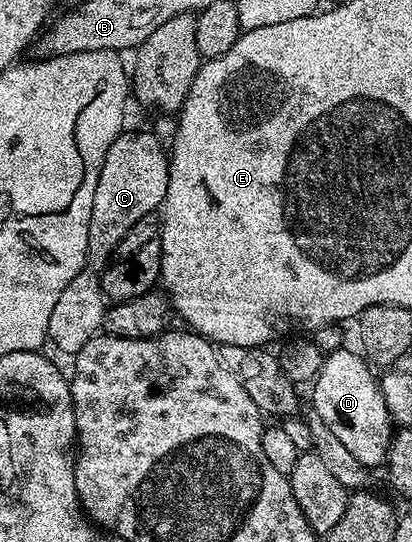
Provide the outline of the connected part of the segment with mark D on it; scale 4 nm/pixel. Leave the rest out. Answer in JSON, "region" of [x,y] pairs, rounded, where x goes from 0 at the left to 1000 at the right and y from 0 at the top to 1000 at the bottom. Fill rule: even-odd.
{"region":[[[830,642],[784,662],[777,690],[757,705],[757,753],[777,764],[777,771],[786,771],[786,786],[796,786],[796,793],[835,815],[837,827],[874,845],[891,863],[908,867],[915,856],[917,862],[934,858],[947,828],[951,777],[910,681],[867,648],[859,649]]]}

